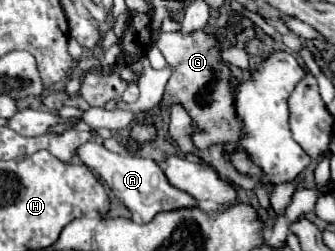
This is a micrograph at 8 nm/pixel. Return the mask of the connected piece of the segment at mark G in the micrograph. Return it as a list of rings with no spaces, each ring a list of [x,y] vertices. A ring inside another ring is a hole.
[[[161,33],[157,39],[157,47],[167,59],[169,65],[173,65],[173,81],[167,83],[165,95],[163,95],[163,105],[173,105],[181,101],[193,121],[203,129],[203,133],[193,135],[193,143],[199,149],[205,149],[213,143],[225,143],[225,141],[237,141],[241,137],[241,121],[233,117],[233,89],[235,81],[231,77],[229,65],[221,61],[219,57],[219,47],[221,43],[203,33]]]

